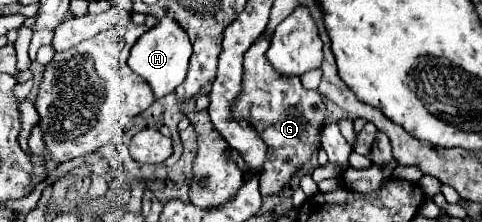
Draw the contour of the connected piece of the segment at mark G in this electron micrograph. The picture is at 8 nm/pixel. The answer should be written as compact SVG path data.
M260 35L244 53L242 93L232 103L232 115L238 119L248 119L268 147L266 161L258 177L260 193L264 197L278 195L282 189L290 187L292 171L304 167L310 161L310 155L320 149L320 137L326 123L324 97L318 91L304 89L300 77L284 77L276 73L264 57L268 45L268 37Z

